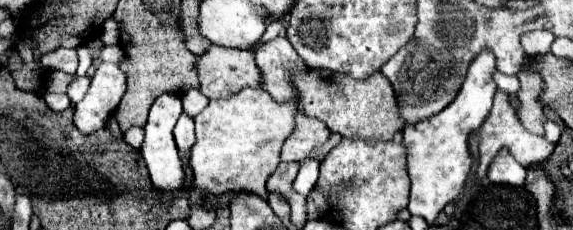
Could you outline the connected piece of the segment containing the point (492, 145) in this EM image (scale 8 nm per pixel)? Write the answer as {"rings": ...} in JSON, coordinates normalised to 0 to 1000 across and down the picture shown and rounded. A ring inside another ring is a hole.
{"rings":[[[867,387],[864,430],[860,430],[860,474],[857,474],[857,491],[850,500],[850,517],[843,526],[843,543],[836,552],[832,587],[836,587],[836,657],[839,657],[839,709],[836,709],[836,726],[832,726],[832,778],[846,778],[846,770],[850,770],[850,735],[853,735],[853,717],[857,717],[857,700],[860,700],[878,648],[885,648],[885,657],[899,683],[899,700],[906,700],[906,709],[916,717],[916,726],[923,726],[923,717],[930,717],[930,709],[948,709],[948,700],[965,665],[965,648],[969,648],[969,622],[955,613],[948,587],[923,578],[923,570],[909,543],[899,474],[895,474],[892,448],[888,448],[885,404],[878,404],[878,396],[871,396],[871,387]]]}

